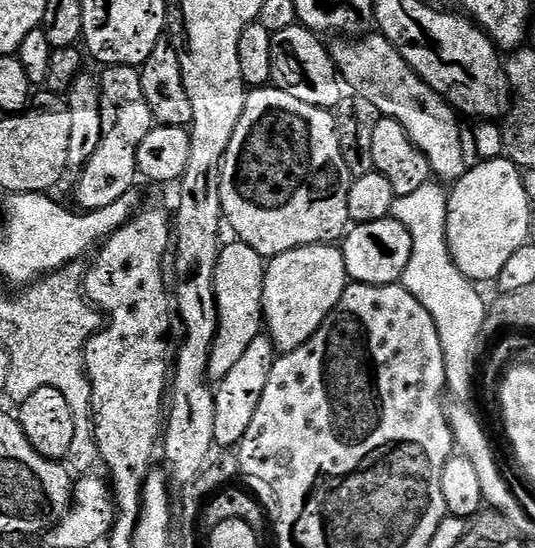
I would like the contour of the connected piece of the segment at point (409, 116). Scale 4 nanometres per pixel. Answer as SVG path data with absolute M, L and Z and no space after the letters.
M368 34L362 37L361 42L355 38L339 38L334 42L336 44L334 45L332 43L329 48L331 59L335 61L335 67L339 69L339 75L345 81L346 87L348 89L356 88L354 91L358 93L358 95L364 96L364 98L366 98L366 100L369 102L373 102L373 106L377 106L380 117L397 121L400 126L407 131L407 136L411 139L411 141L414 142L417 147L419 147L421 154L425 154L425 158L431 163L432 173L434 173L434 175L438 177L440 181L454 182L461 179L461 177L467 173L469 161L467 161L466 154L463 153L463 128L461 125L459 125L460 117L457 115L455 109L452 108L451 103L449 103L448 100L437 90L433 90L431 87L429 87L429 85L422 78L420 78L419 75L412 70L412 68L410 68L410 66L405 62L405 58L402 56L402 54L400 54L399 49L396 48L394 44L388 42L386 36L382 34Z

